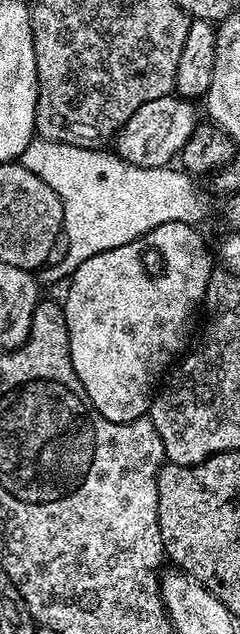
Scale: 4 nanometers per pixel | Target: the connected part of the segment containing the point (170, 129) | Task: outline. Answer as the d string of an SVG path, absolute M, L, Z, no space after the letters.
M179 95L150 99L130 115L130 119L114 138L115 156L143 169L162 169L171 166L186 147L190 135L196 130L198 118L191 100Z

